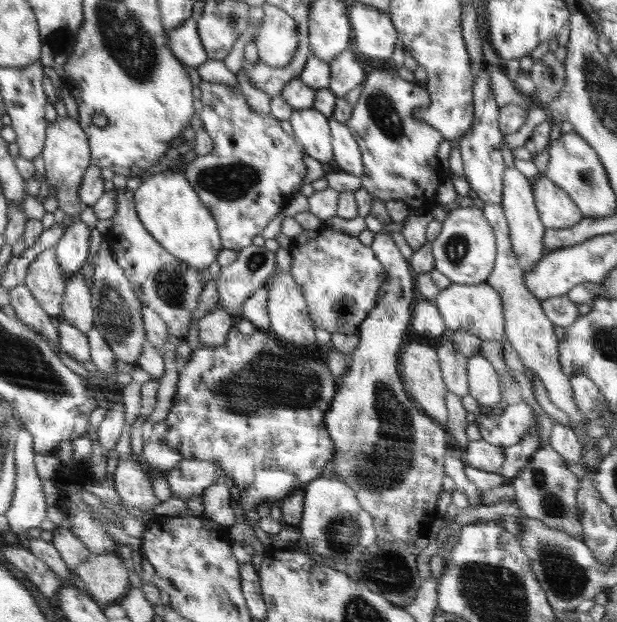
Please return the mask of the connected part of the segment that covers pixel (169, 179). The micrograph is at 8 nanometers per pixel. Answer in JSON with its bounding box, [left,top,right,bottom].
[135,172,223,271]

